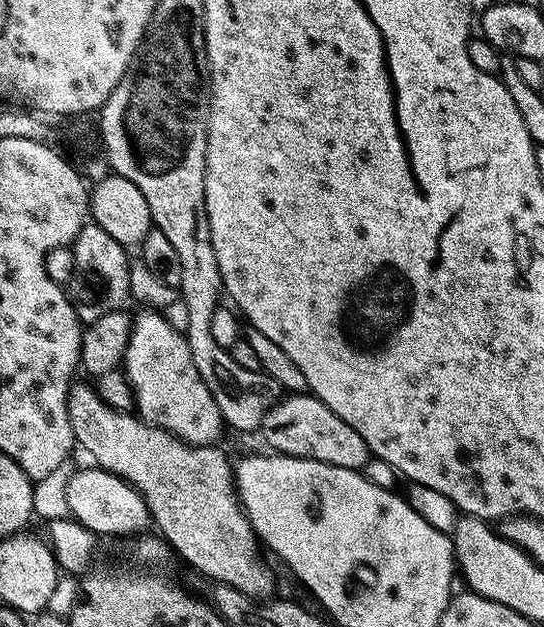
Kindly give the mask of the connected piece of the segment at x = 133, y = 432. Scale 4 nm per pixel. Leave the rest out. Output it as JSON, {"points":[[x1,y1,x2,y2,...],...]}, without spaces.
{"points":[[75,381,68,389,68,421,72,421,75,444,91,455,93,462,103,471,111,471,116,477,128,481,144,497,150,510,153,526,158,526,157,534,168,544,171,552,178,555,190,567,195,567,202,575,207,575,214,583,232,585,240,593,263,601,271,598,274,591,274,575,266,568,262,555,258,552,260,540,254,533,254,526,246,516,238,501,234,485,232,459,221,451,221,446,196,447,174,438,171,431,151,427,145,419,128,411,117,411,102,402,97,390,82,381]]}

